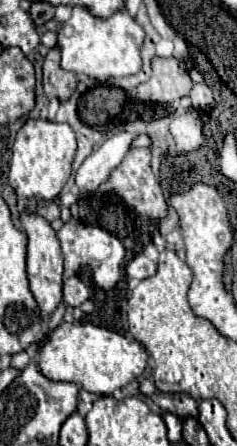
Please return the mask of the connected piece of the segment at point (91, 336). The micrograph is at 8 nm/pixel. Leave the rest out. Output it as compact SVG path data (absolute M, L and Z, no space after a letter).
M64 323L52 333L52 341L38 353L38 367L52 381L70 381L78 387L98 393L112 395L116 389L126 387L130 381L140 377L150 361L146 347L140 341L132 341L120 333L96 327L92 323Z

